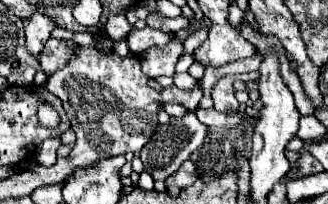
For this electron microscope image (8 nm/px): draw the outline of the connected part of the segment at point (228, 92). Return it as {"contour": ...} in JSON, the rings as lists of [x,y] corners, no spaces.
{"contour":[[[223,76],[215,86],[213,86],[213,92],[211,92],[211,98],[215,102],[215,108],[219,112],[225,112],[225,114],[233,114],[239,110],[239,102],[235,98],[235,88],[233,88],[233,82],[237,80],[239,76]]]}

